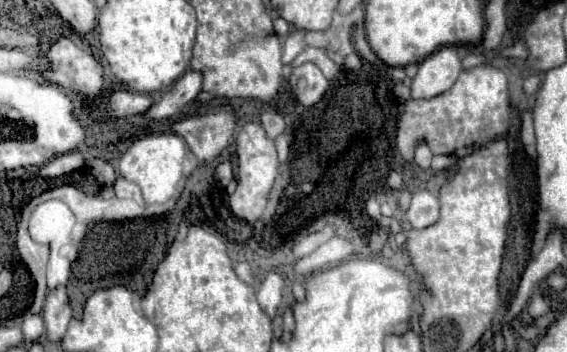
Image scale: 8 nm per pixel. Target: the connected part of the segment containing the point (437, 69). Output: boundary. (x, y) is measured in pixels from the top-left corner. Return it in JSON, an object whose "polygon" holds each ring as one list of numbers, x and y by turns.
{"polygon":[[443,47,427,57,411,83,411,99,431,99,451,89,461,73,457,47]]}

